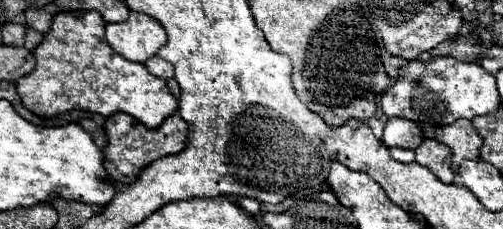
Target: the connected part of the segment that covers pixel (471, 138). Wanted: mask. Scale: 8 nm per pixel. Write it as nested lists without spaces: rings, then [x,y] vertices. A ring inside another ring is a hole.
[[[458,119],[446,127],[436,127],[430,123],[418,123],[418,129],[420,129],[422,137],[438,139],[440,143],[450,147],[450,151],[452,151],[450,169],[454,173],[458,173],[458,167],[464,159],[478,159],[480,157],[482,139],[476,135],[476,129],[474,129],[470,119]]]

